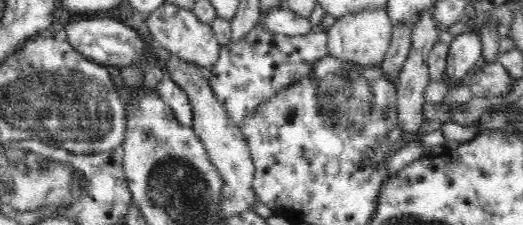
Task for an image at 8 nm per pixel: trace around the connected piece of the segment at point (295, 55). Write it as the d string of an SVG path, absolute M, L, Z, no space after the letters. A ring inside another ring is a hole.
M258 24L240 40L221 46L218 60L211 68L209 82L216 98L226 107L232 122L240 126L256 107L298 77L308 75L312 72L313 65L328 55L326 30L304 34L301 38L276 34Z

